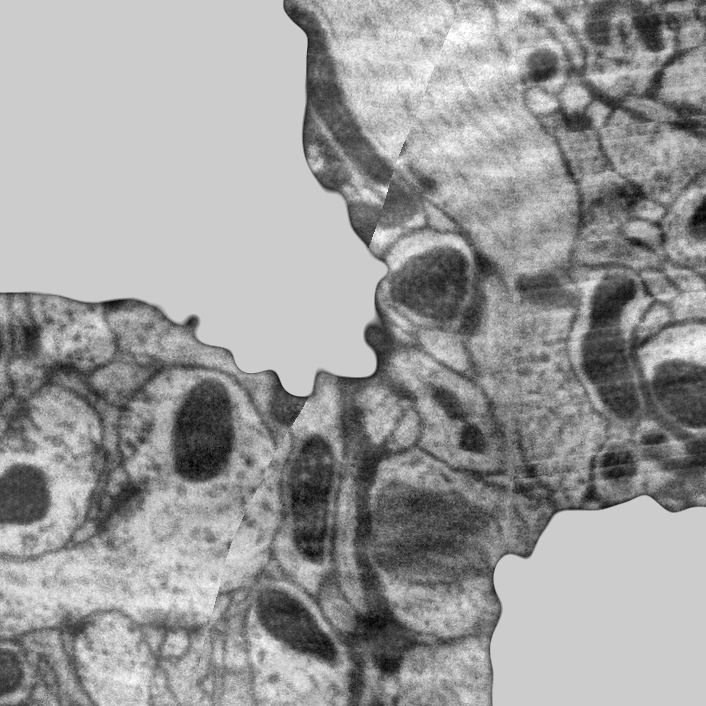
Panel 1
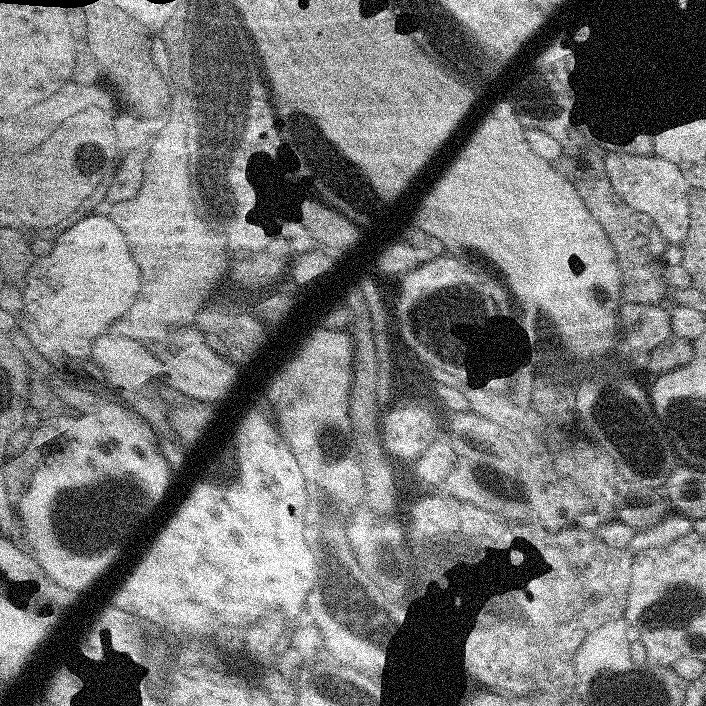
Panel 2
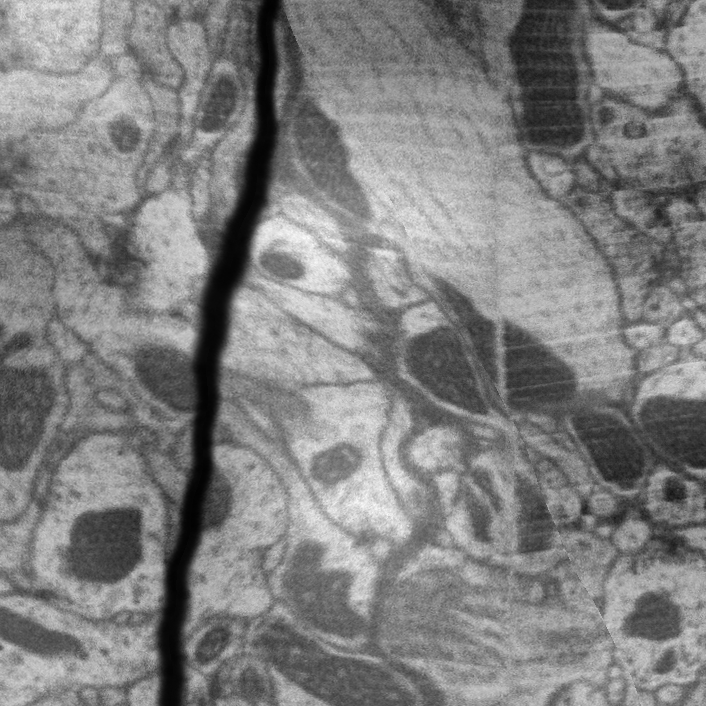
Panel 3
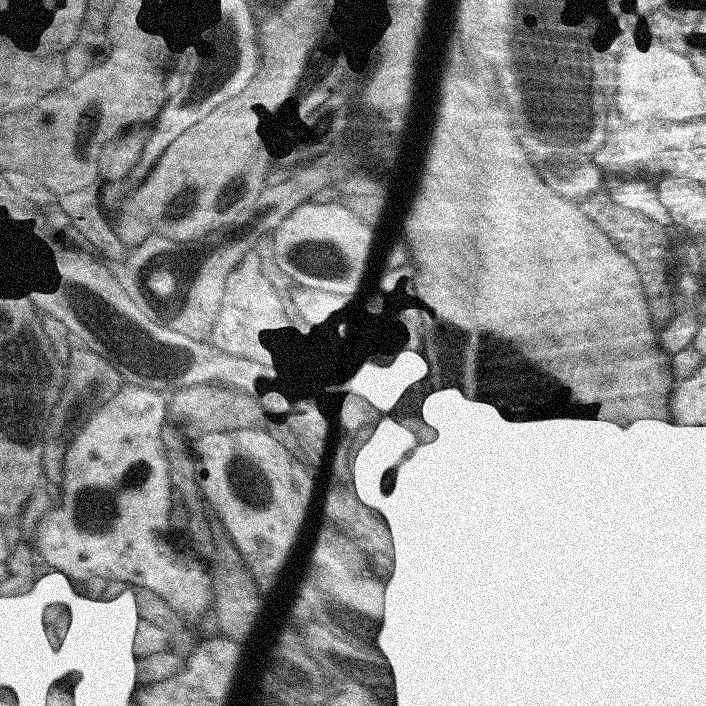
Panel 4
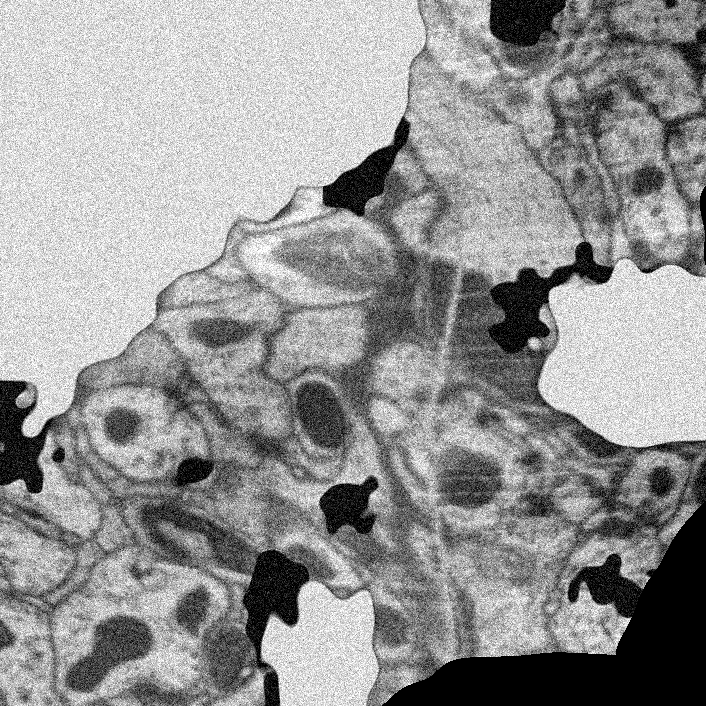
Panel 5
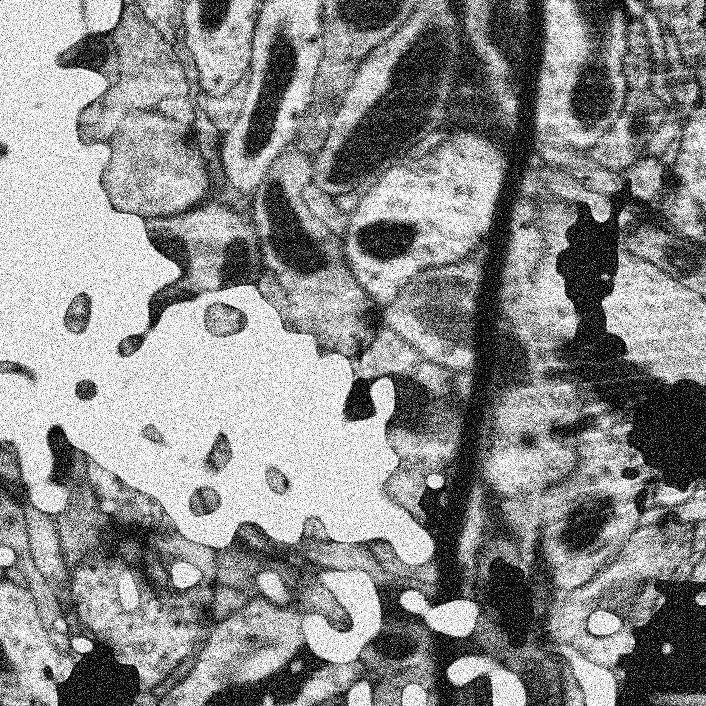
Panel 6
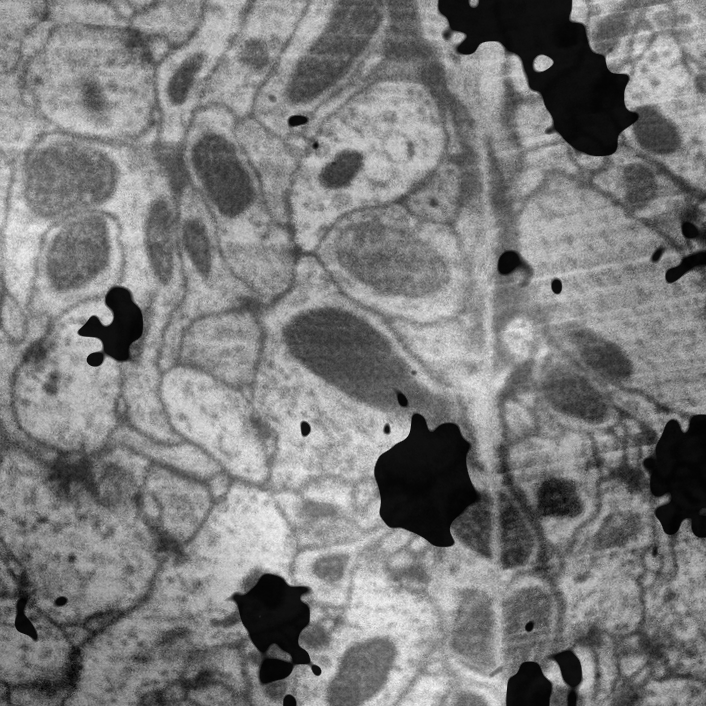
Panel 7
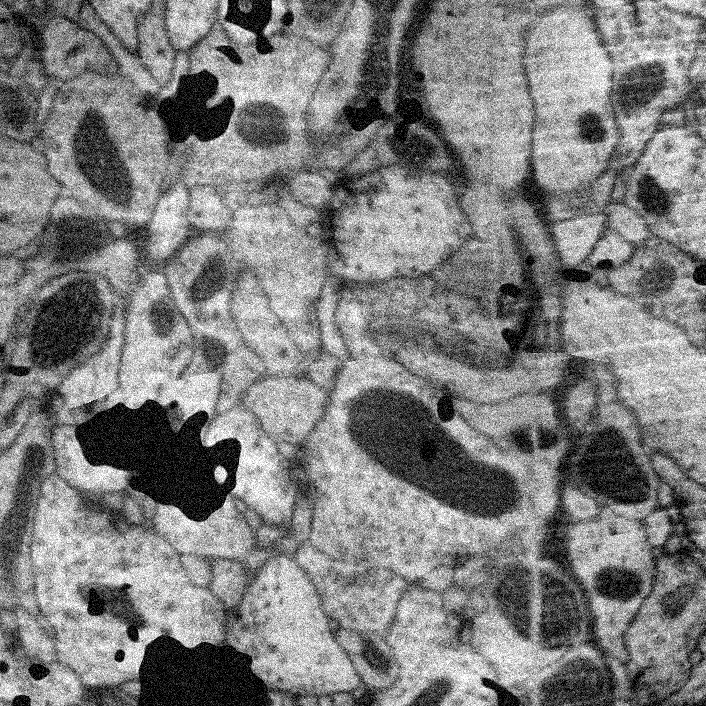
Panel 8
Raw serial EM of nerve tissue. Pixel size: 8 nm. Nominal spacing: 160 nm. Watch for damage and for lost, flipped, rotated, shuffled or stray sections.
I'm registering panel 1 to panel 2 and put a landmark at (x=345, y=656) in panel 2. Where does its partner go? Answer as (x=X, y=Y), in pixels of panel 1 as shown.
(x=305, y=602)

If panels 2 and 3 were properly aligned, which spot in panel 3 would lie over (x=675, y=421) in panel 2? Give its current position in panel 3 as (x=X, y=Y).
(x=643, y=422)

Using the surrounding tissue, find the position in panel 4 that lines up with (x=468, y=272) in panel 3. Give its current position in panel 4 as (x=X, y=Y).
(x=447, y=263)

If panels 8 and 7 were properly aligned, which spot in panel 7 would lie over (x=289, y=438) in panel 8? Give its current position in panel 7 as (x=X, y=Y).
(x=244, y=373)

